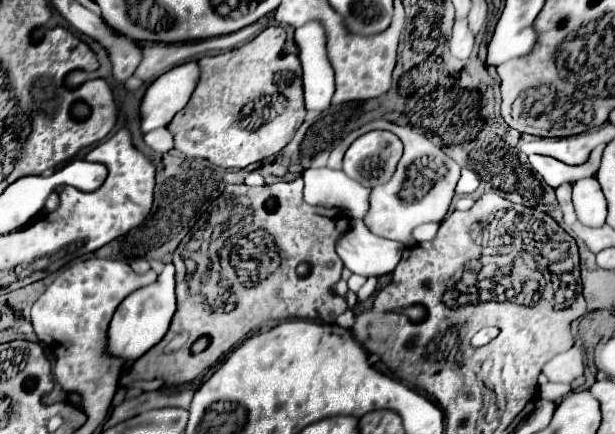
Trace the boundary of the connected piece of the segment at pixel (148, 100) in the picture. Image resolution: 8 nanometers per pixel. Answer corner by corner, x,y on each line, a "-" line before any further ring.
186,62
150,84
140,104
140,128
144,134
170,124
170,120
188,104
198,84
198,76
198,64

